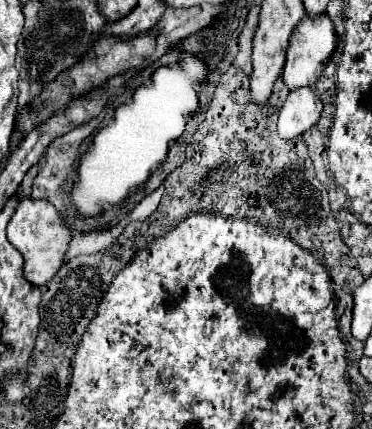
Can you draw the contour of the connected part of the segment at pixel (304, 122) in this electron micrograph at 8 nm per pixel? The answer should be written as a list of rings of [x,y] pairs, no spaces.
[[[296,88],[288,94],[286,102],[280,108],[278,134],[284,140],[294,140],[312,128],[322,112],[322,100],[318,100],[312,88]]]

